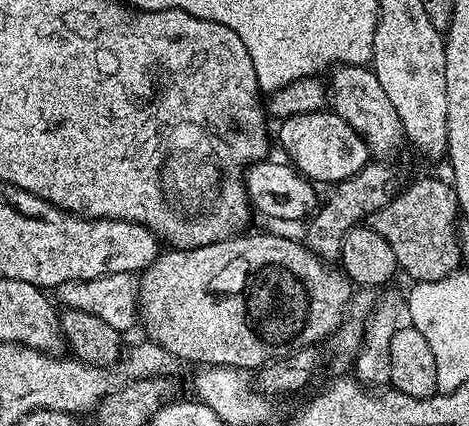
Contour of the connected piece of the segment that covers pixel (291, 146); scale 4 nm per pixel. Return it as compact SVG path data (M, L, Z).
M332 111L291 115L276 127L277 137L281 140L281 149L286 153L284 156L288 164L313 183L342 181L355 175L371 160L369 148L366 147L362 137Z

